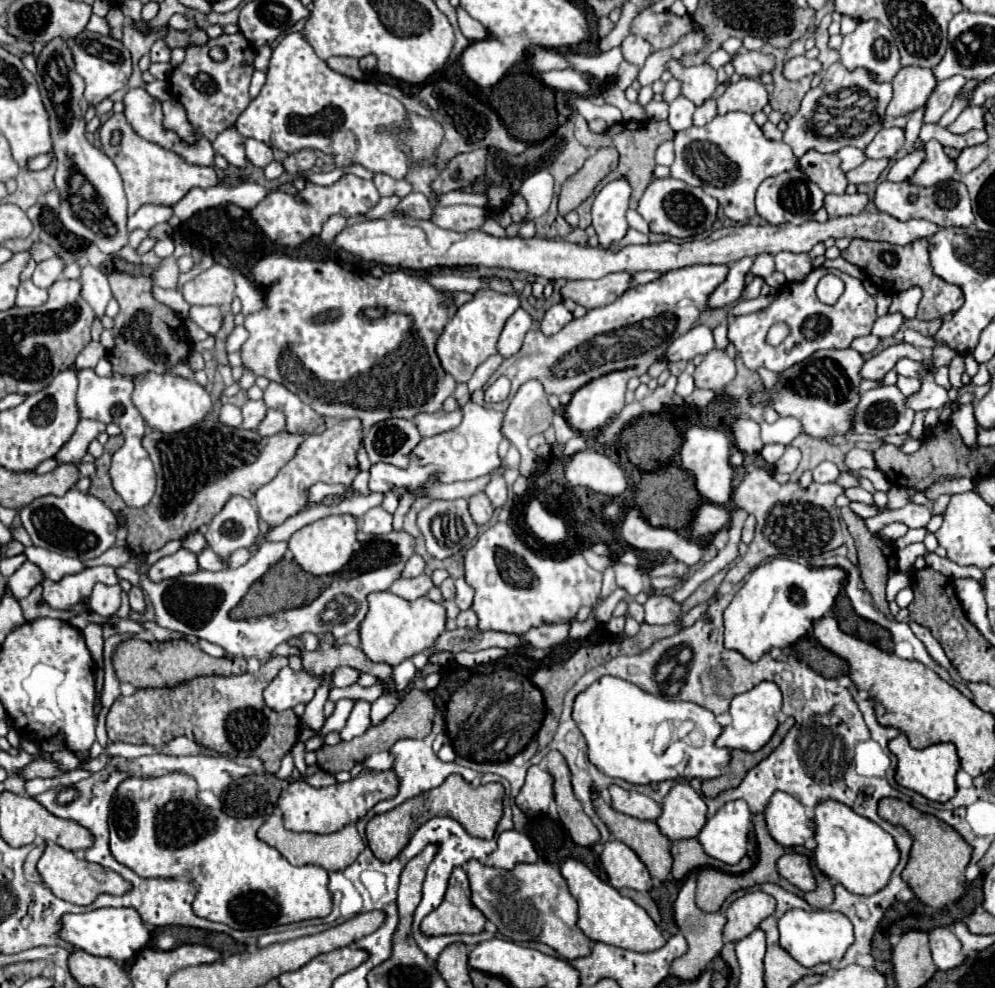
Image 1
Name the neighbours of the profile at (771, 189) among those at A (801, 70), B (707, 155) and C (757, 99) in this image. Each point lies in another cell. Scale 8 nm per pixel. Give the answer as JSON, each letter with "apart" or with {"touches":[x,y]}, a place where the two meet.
{"A":"apart","B":{"touches":[763,181]},"C":"apart"}

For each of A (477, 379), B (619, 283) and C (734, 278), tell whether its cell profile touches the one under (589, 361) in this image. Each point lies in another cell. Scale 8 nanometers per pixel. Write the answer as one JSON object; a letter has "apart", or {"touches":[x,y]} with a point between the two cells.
{"A":{"touches":[490,376]},"B":{"touches":[611,301]},"C":{"touches":[719,285]}}

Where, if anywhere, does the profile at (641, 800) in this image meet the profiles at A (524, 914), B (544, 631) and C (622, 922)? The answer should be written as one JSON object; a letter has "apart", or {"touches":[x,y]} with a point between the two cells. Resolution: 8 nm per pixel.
{"A":"apart","B":"apart","C":"apart"}

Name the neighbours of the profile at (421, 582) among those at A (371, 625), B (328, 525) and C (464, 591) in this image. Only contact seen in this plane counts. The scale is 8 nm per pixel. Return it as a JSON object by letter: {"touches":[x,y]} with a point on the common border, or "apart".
{"A":{"touches":[404,598]},"B":"apart","C":"apart"}

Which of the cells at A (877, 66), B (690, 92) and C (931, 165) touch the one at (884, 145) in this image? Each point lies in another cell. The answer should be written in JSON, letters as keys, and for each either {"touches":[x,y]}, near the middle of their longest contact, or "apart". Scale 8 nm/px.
{"A":"apart","B":"apart","C":"apart"}

